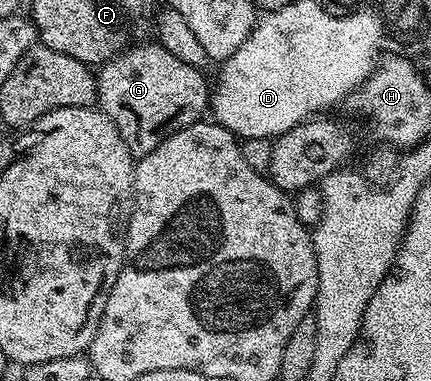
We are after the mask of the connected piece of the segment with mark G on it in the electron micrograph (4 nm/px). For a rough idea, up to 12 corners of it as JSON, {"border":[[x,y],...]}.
{"border":[[159,43],[96,70],[101,112],[140,159],[206,116],[202,70]]}

